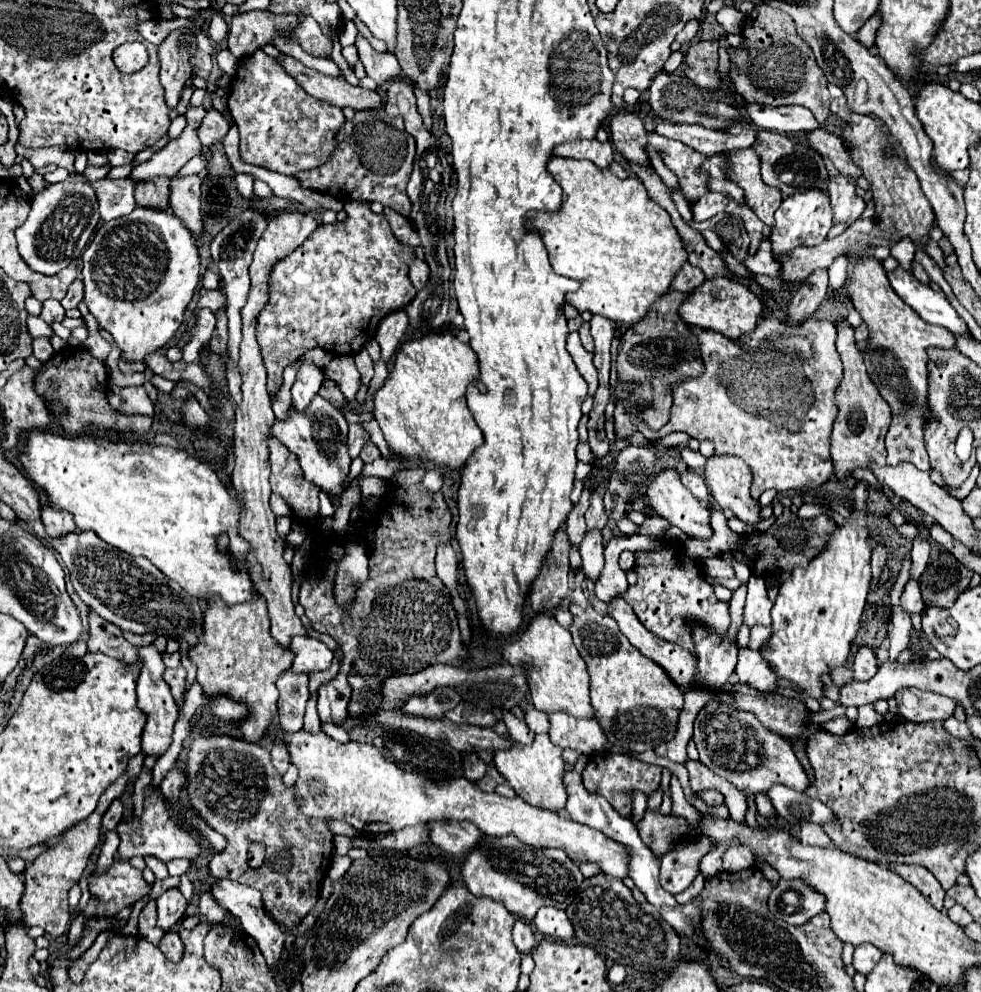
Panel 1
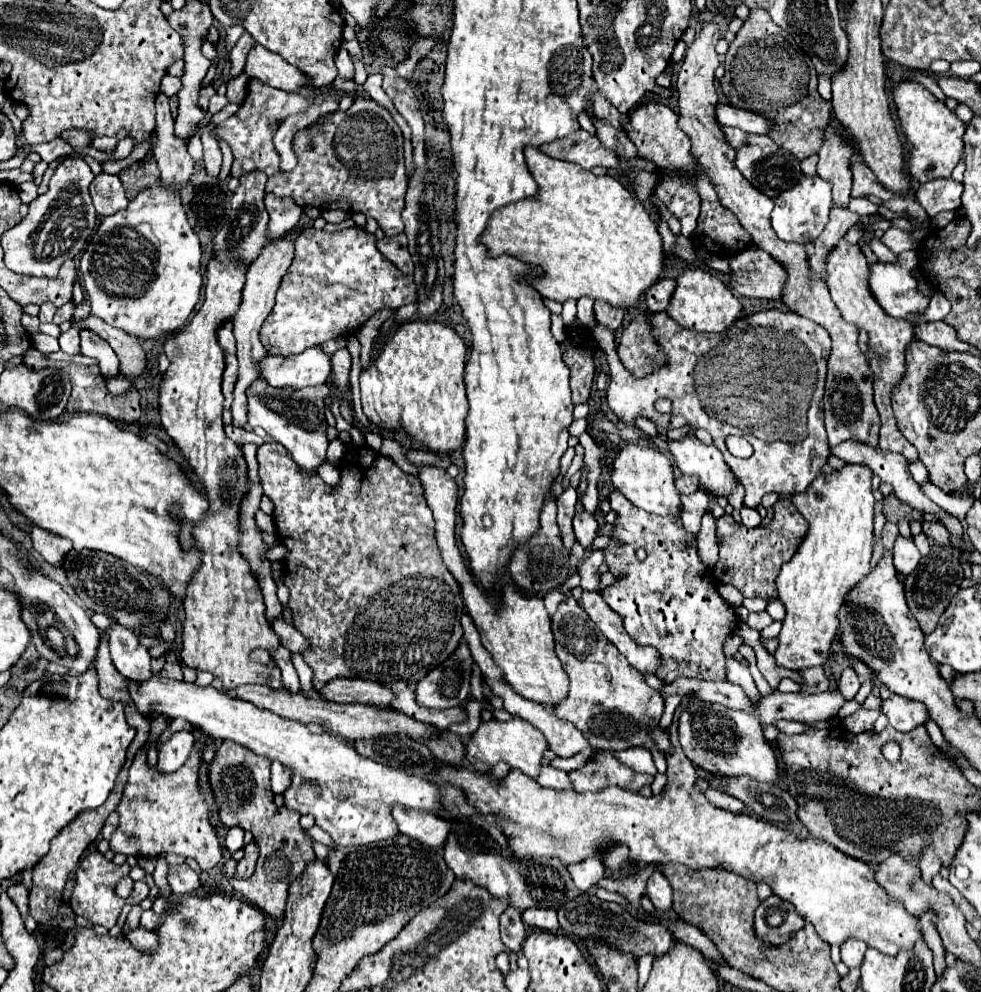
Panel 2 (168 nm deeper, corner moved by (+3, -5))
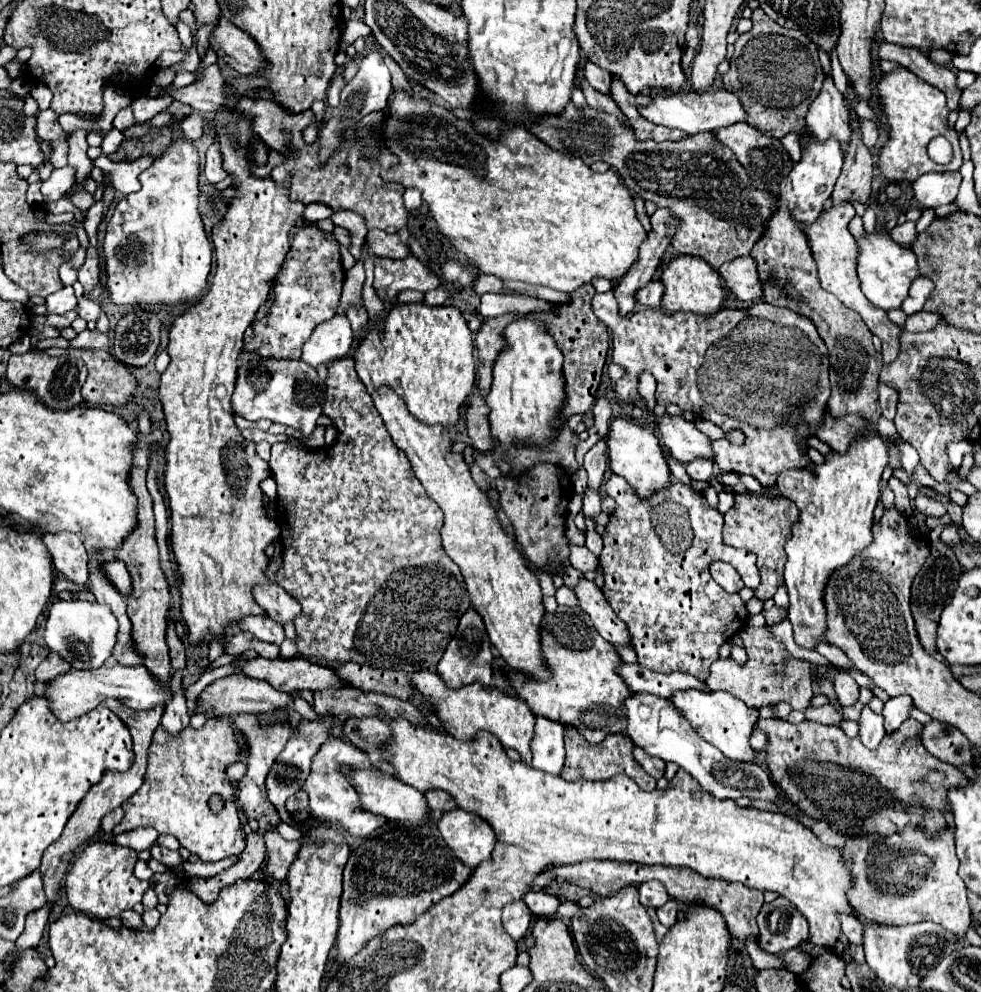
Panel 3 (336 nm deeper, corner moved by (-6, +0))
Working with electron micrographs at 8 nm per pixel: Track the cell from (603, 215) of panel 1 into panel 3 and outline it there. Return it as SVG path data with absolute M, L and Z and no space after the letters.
M394 93L388 105L388 121L384 125L384 139L388 149L392 149L398 157L400 163L396 167L392 167L390 171L384 171L384 179L386 181L396 181L402 183L404 187L416 187L422 191L422 199L430 205L430 213L434 217L434 221L438 223L440 233L444 233L446 237L450 237L452 245L464 253L468 257L468 261L472 261L482 273L488 275L496 275L500 279L514 279L514 281L524 281L530 285L544 285L544 287L552 287L556 291L564 291L564 293L572 293L578 287L590 283L594 277L604 277L604 279L620 279L628 273L628 269L638 261L638 251L640 245L646 241L648 233L642 227L642 223L636 217L636 209L634 209L634 197L630 195L630 191L624 187L624 181L620 179L620 175L614 169L608 169L606 173L596 173L592 171L580 157L568 155L568 153L560 153L552 147L548 147L546 143L542 143L538 137L534 137L530 131L526 131L524 127L516 127L516 129L506 129L498 141L490 141L484 135L478 135L472 129L470 121L460 121L454 117L454 113L442 105L436 103L428 103L426 99L418 99L414 95L406 95L406 93Z

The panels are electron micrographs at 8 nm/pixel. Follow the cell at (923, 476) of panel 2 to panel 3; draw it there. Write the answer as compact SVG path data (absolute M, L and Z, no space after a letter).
M881 417L877 423L877 429L885 437L894 437L899 438L899 434L896 432L895 425L893 421L886 419L885 417Z

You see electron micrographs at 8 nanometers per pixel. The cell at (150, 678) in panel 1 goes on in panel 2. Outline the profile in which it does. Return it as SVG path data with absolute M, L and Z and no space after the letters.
M113 622L105 630L107 642L109 642L109 652L113 666L117 668L119 674L125 678L143 682L151 678L151 656L147 648L139 642L137 634L133 630L127 630L125 626L119 626L119 622Z

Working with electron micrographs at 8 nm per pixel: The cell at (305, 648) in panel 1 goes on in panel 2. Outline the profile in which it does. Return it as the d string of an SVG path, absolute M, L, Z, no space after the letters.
M275 618L275 622L271 622L271 628L275 630L275 634L279 636L281 644L291 650L291 652L303 652L309 648L307 638L303 638L303 634L299 634L299 630L293 628L291 622L287 622L285 618Z

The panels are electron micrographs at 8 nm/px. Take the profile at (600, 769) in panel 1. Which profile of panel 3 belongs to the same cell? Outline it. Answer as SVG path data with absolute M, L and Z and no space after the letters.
M570 729L564 739L564 745L566 745L566 763L564 763L562 777L566 781L606 781L618 773L624 773L630 779L634 779L644 791L654 791L656 787L656 779L646 775L646 771L632 757L634 743L630 741L628 735L622 735L622 733L612 735L612 737L606 737L600 745L590 745L588 741L584 741L584 737L580 737L578 731Z

